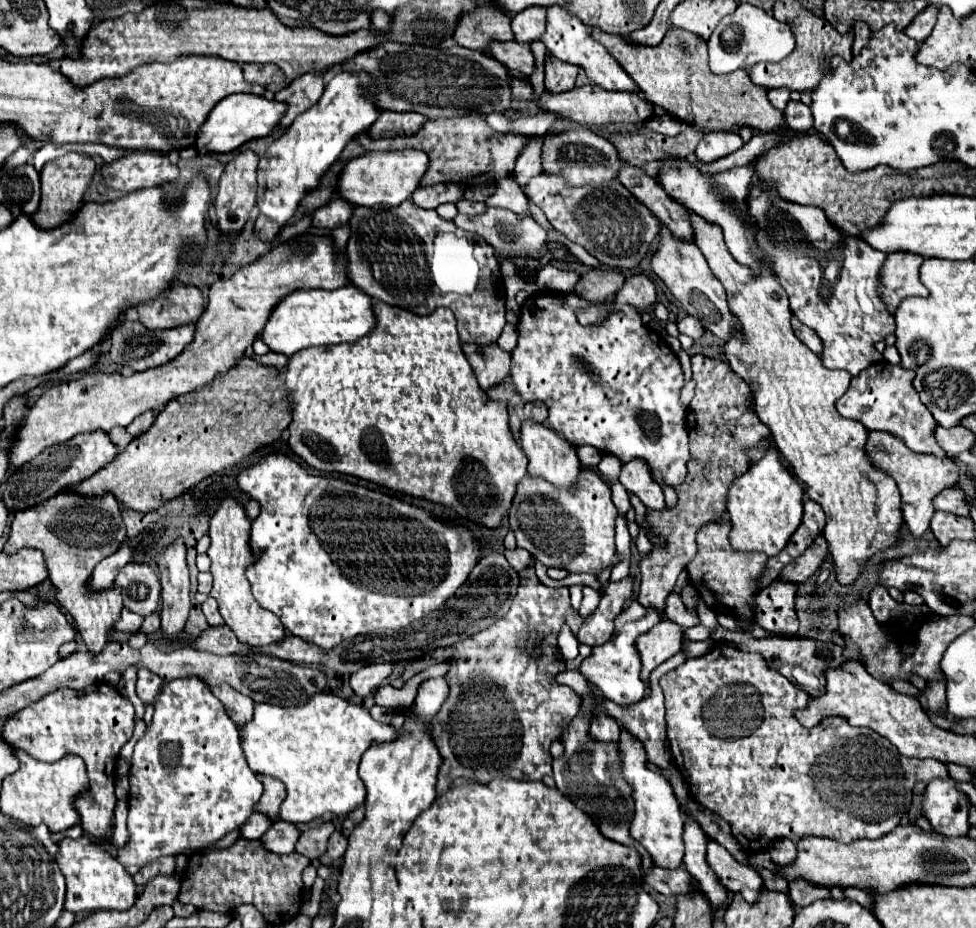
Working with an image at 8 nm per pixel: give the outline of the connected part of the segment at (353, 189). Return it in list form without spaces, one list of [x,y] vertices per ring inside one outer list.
[[[405,149],[405,151],[389,151],[389,153],[365,153],[345,165],[345,171],[341,171],[341,179],[337,183],[339,195],[355,205],[401,205],[403,201],[411,199],[415,189],[419,187],[425,171],[429,169],[429,157],[425,151]]]

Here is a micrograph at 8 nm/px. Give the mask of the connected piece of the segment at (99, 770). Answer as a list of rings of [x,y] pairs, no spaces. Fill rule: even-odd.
[[[99,683],[99,685],[85,687],[81,691],[77,691],[77,689],[57,689],[55,693],[49,693],[45,697],[41,697],[37,703],[31,703],[29,707],[17,711],[9,719],[9,723],[3,727],[3,739],[13,749],[21,749],[27,755],[31,755],[39,761],[47,761],[47,763],[55,763],[55,761],[63,759],[65,755],[81,757],[87,765],[87,775],[89,775],[87,791],[83,791],[75,797],[75,807],[77,807],[77,813],[81,817],[81,827],[83,827],[85,833],[89,833],[93,837],[105,837],[107,831],[109,831],[109,825],[111,825],[113,807],[117,803],[115,793],[113,793],[115,765],[117,765],[117,757],[119,757],[121,747],[133,735],[133,725],[135,725],[133,715],[135,715],[133,703],[111,685]]]

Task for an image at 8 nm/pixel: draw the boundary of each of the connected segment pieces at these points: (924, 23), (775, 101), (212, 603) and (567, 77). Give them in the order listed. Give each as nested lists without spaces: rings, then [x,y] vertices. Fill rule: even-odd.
[[[929,5],[921,15],[917,15],[917,19],[913,19],[913,23],[905,29],[905,35],[915,39],[917,43],[923,43],[931,35],[935,21],[937,21],[937,7]]]
[[[785,87],[771,89],[771,91],[769,91],[769,101],[771,101],[771,105],[773,105],[775,109],[785,111],[785,107],[787,107],[787,103],[789,103],[789,89],[785,89]]]
[[[207,597],[207,601],[201,605],[201,609],[203,609],[203,613],[205,613],[209,625],[215,625],[215,627],[225,625],[225,621],[223,621],[219,609],[217,609],[217,601],[215,601],[213,597]]]
[[[553,55],[545,57],[545,87],[551,91],[567,91],[569,87],[575,87],[575,79],[581,67],[575,67],[571,63],[561,63],[559,59],[553,59]]]

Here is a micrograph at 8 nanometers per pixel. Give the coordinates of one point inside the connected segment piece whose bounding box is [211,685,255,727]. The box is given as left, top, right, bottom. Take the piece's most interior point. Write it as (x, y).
(240, 708)

